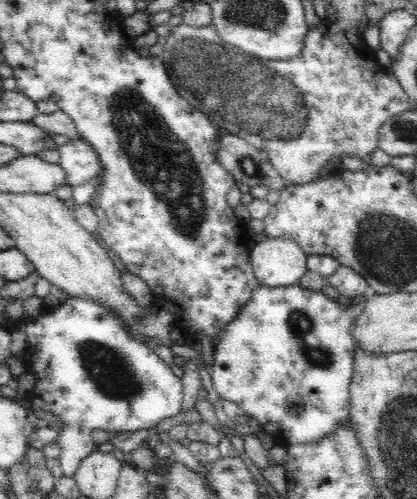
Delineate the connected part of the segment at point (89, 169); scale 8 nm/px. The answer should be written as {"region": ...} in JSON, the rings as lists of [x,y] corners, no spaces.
{"region":[[[81,137],[62,145],[58,153],[59,164],[65,172],[65,185],[69,188],[88,183],[98,173],[98,153]]]}

